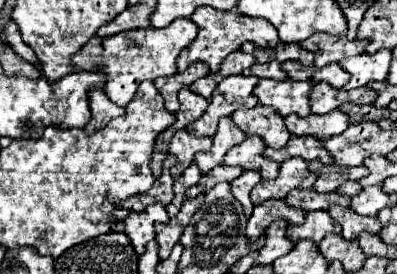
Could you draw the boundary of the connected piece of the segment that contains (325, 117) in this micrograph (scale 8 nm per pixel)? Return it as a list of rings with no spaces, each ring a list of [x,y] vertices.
[[[340,108],[328,114],[310,114],[306,118],[298,118],[298,114],[286,116],[286,128],[294,136],[316,136],[316,138],[330,138],[334,134],[342,134],[350,124],[350,116]]]

